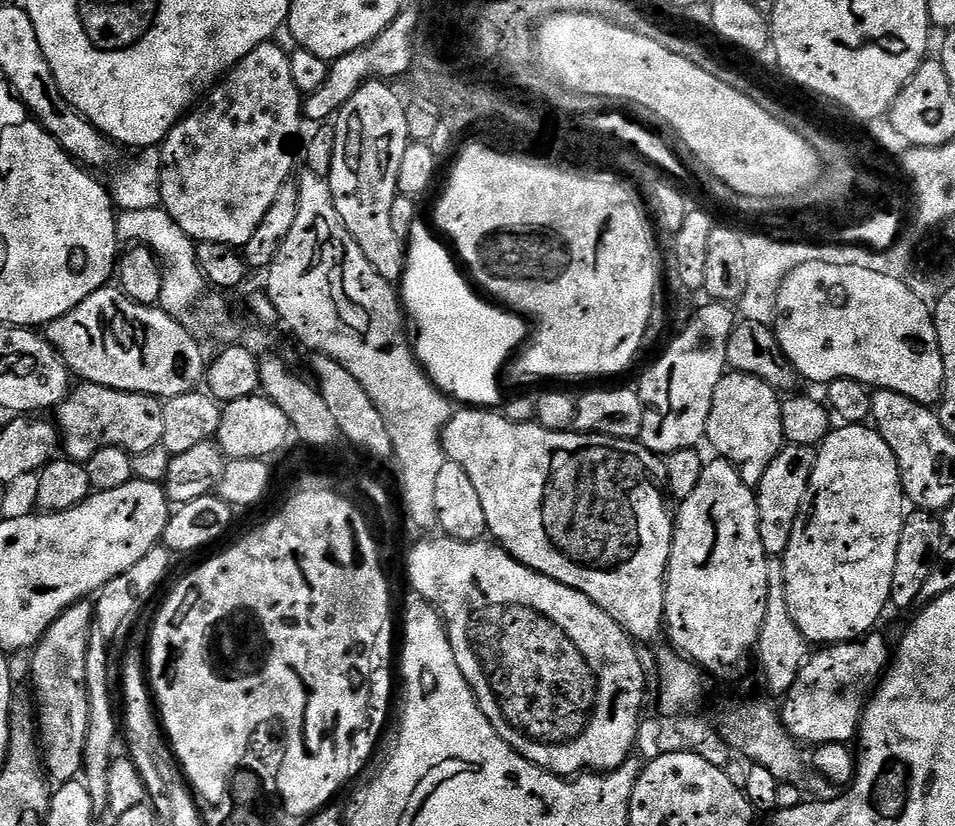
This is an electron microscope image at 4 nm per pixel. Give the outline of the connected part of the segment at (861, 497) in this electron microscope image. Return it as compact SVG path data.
M867 423L833 427L818 446L814 474L810 474L810 486L794 522L790 546L786 546L782 557L786 606L809 645L856 642L875 629L872 627L890 604L894 557L898 555L898 538L906 515L904 504L906 497L896 455L875 427Z

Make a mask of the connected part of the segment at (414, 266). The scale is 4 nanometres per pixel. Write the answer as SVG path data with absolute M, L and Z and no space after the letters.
M417 218L414 222L406 241L406 263L402 277L402 285L404 284L402 304L411 323L412 320L416 323L416 336L414 332L416 358L419 360L421 368L428 373L429 380L445 396L456 402L461 400L459 403L464 406L485 410L495 409L501 403L500 371L503 370L504 363L511 358L512 351L514 351L514 356L517 349L525 343L530 332L529 325L515 312L505 310L485 299L470 283L469 277L465 275L461 265L454 259L453 253L447 247L444 249L436 241L437 233L431 227L429 228L424 225L423 219Z

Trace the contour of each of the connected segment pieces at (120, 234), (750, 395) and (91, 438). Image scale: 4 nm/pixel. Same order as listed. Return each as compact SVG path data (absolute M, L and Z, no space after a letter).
M163 207L120 212L116 218L116 239L132 246L146 247L159 260L160 267L164 269L159 307L164 311L174 317L184 318L195 304L197 307L201 303L206 292L206 281L198 266L196 244L186 234L186 230L182 230L182 226L178 226L174 218L170 218L170 214L164 211Z
M729 371L718 382L714 390L714 402L710 406L710 418L708 419L708 430L706 433L707 443L712 443L712 448L717 457L734 466L746 482L746 486L755 489L762 482L762 474L770 470L770 462L778 458L778 454L786 447L786 441L782 434L782 400L777 389L769 386L762 378L754 378L745 372Z
M80 382L55 409L54 420L62 433L62 448L68 451L65 452L67 459L83 462L106 446L125 448L135 457L160 446L162 430L166 427L162 423L163 409L163 403L155 396Z

